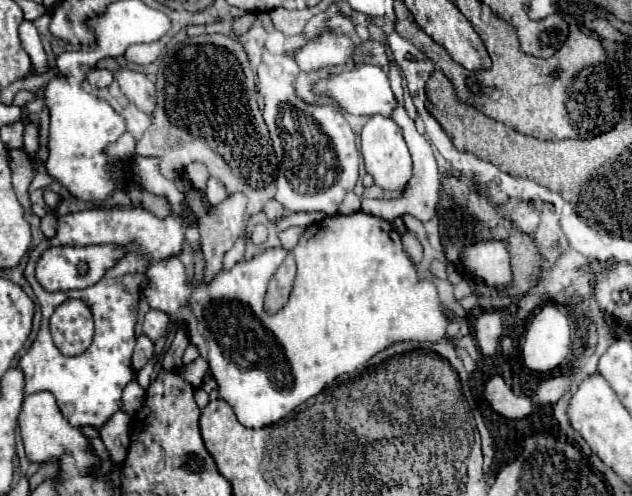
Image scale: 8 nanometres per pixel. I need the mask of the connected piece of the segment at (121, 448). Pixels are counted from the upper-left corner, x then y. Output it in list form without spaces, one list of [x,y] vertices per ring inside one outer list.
[[[115,413],[103,427],[101,427],[101,439],[105,447],[111,453],[111,459],[119,465],[127,457],[129,449],[129,435],[131,435],[131,415]]]

